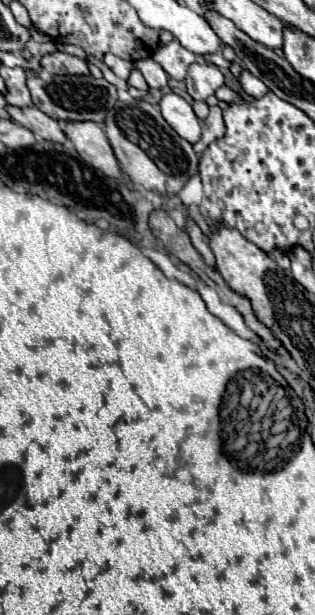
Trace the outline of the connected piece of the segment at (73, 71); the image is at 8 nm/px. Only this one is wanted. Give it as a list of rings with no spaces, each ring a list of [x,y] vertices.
[[[52,53],[52,55],[46,55],[42,57],[42,69],[50,75],[88,75],[88,63],[74,57],[74,55],[68,55],[68,53]]]

